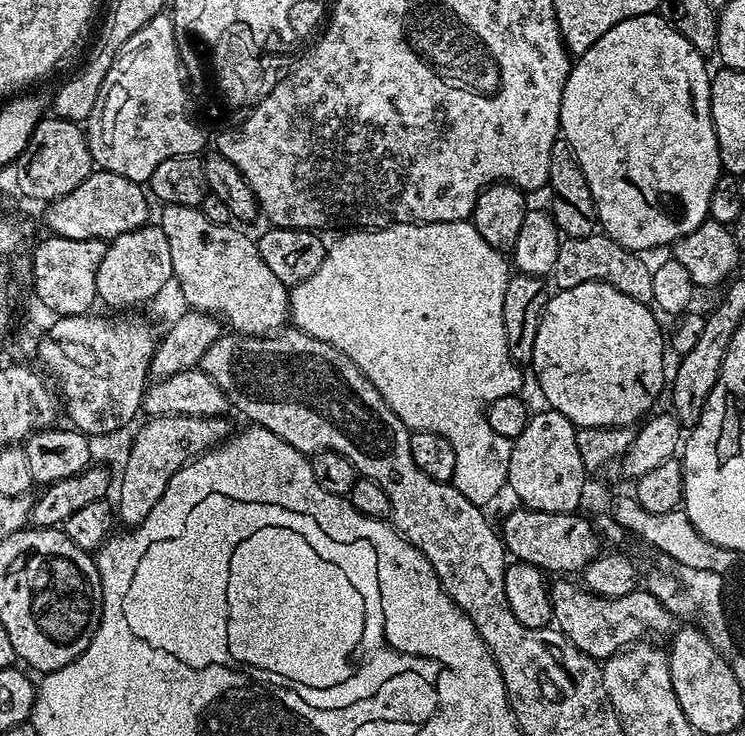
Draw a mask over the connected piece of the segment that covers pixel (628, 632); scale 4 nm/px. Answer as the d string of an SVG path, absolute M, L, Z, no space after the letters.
M571 579L557 580L560 581L556 585L553 583L550 588L555 627L570 643L578 646L578 650L597 662L606 661L614 654L643 641L648 631L656 636L666 635L665 637L673 631L673 614L647 590L637 590L625 596L599 596L579 583L571 584L568 581Z

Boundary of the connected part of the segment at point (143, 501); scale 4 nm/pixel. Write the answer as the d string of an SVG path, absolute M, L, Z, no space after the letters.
M154 416L145 419L145 424L135 429L129 460L119 473L120 480L118 476L120 501L115 501L114 508L119 523L121 520L129 529L137 528L150 510L154 510L158 498L164 496L174 473L228 439L230 429L226 421L224 416Z

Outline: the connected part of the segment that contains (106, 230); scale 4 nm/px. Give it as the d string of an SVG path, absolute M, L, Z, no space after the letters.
M93 170L82 182L82 186L74 186L70 194L51 201L45 207L48 209L44 212L44 220L48 223L47 231L53 236L107 242L118 234L138 230L143 224L149 223L148 200L150 196L144 184L122 178L122 174Z

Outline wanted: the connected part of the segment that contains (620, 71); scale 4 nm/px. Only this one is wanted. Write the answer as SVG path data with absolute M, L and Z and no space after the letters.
M647 12L645 16L626 18L618 22L586 54L582 54L569 67L566 86L562 90L562 106L560 107L560 130L562 138L570 147L572 153L578 158L582 166L582 174L586 174L586 182L590 182L590 194L594 194L594 202L600 219L599 227L603 235L609 236L618 246L629 248L637 254L648 254L651 248L664 248L676 243L686 234L698 230L704 220L709 219L710 196L714 194L714 186L722 174L720 155L718 154L718 138L714 134L714 122L710 114L710 68L707 68L705 57L701 56L670 22L656 12Z

